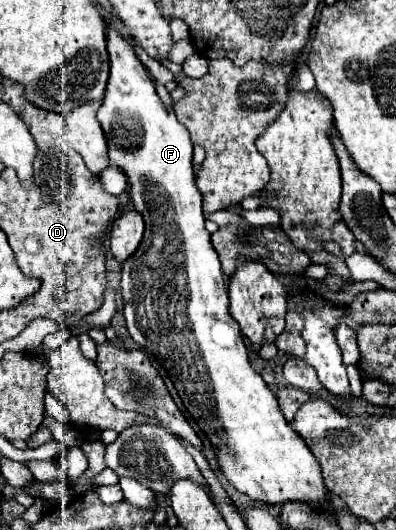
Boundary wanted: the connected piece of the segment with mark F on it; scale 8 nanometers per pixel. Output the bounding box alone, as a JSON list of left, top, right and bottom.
[98,25,330,511]

